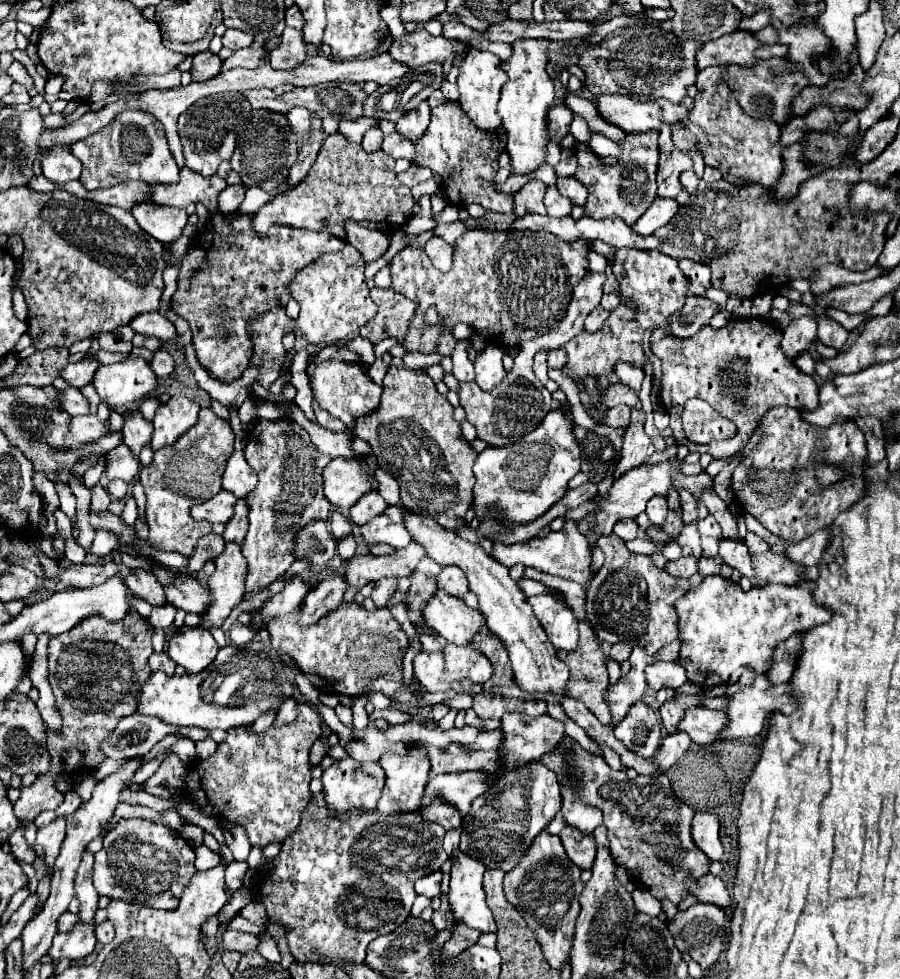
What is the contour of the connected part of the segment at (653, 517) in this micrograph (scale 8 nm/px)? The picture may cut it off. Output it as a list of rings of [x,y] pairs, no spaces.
[[[652,497],[646,505],[646,513],[648,513],[652,525],[662,525],[666,521],[666,515],[668,515],[666,499],[664,497]]]

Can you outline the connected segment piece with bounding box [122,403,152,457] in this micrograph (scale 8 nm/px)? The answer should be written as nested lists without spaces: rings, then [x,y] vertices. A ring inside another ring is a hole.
[[[134,403],[130,409],[134,409],[134,413],[124,421],[124,429],[122,431],[124,431],[124,443],[138,457],[140,451],[150,443],[152,423],[142,417],[142,413],[138,411],[138,403]]]

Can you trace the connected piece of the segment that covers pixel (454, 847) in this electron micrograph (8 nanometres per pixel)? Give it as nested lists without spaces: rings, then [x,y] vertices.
[[[462,826],[456,829],[456,831],[448,831],[446,837],[444,837],[444,849],[450,859],[454,857],[454,851],[458,851],[461,833]]]

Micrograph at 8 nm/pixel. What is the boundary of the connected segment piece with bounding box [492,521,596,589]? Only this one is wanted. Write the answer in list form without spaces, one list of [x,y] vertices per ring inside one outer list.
[[[566,521],[560,531],[550,531],[548,537],[544,537],[544,539],[532,537],[526,543],[516,543],[516,545],[508,545],[508,547],[496,543],[494,551],[492,551],[492,557],[496,561],[500,561],[502,565],[506,565],[506,567],[512,567],[516,563],[524,563],[524,565],[536,567],[538,571],[576,581],[584,589],[590,589],[590,585],[592,585],[594,577],[596,577],[596,573],[592,571],[592,547],[590,547],[586,535],[582,535],[578,531],[574,521]]]

